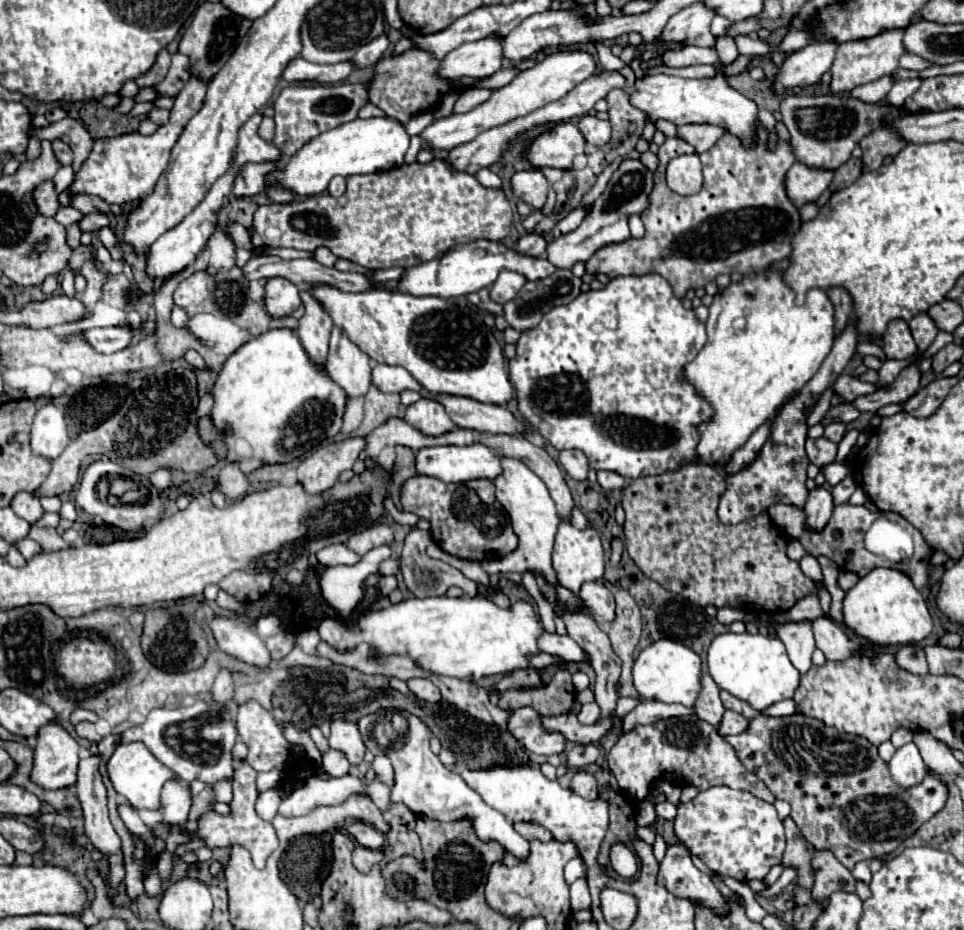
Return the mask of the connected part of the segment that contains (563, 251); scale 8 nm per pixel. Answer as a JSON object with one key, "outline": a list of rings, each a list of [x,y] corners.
{"outline":[[[624,161],[618,171],[612,175],[608,181],[606,191],[592,203],[590,213],[584,217],[582,225],[558,239],[552,239],[546,253],[548,261],[552,265],[562,267],[562,269],[572,269],[578,261],[588,261],[592,253],[596,253],[600,247],[610,245],[610,243],[622,243],[630,237],[628,233],[628,215],[632,213],[642,213],[648,207],[648,195],[654,187],[652,183],[652,171],[648,171],[640,161]]]}

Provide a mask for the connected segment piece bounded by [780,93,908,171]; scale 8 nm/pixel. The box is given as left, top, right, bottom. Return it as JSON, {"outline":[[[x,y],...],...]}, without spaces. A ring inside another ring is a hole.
{"outline":[[[850,93],[842,95],[820,95],[820,97],[804,97],[804,95],[786,95],[780,103],[782,123],[790,131],[792,147],[796,153],[796,161],[804,161],[804,165],[812,165],[812,169],[838,169],[852,155],[852,149],[858,141],[870,135],[874,129],[884,125],[884,115],[906,115],[906,109],[898,109],[892,105],[880,103],[864,103]]]}

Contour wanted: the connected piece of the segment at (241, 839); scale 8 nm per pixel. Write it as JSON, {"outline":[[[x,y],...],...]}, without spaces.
{"outline":[[[240,765],[234,771],[234,799],[230,801],[230,815],[220,815],[216,811],[208,811],[204,813],[198,823],[196,823],[196,837],[200,841],[206,843],[206,847],[218,849],[218,847],[232,847],[232,845],[242,845],[248,851],[252,851],[252,861],[260,863],[260,869],[266,865],[268,855],[278,847],[278,839],[274,833],[274,827],[266,821],[262,821],[256,811],[254,811],[254,803],[256,803],[256,771],[250,765]]]}

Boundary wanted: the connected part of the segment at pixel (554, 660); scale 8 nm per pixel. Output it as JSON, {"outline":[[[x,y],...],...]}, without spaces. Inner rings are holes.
{"outline":[[[540,651],[540,653],[536,653],[536,657],[532,657],[530,665],[532,665],[532,667],[536,667],[536,669],[540,669],[540,667],[548,667],[548,665],[566,667],[566,661],[564,661],[562,657],[556,657],[556,655],[550,655],[550,653]]]}

